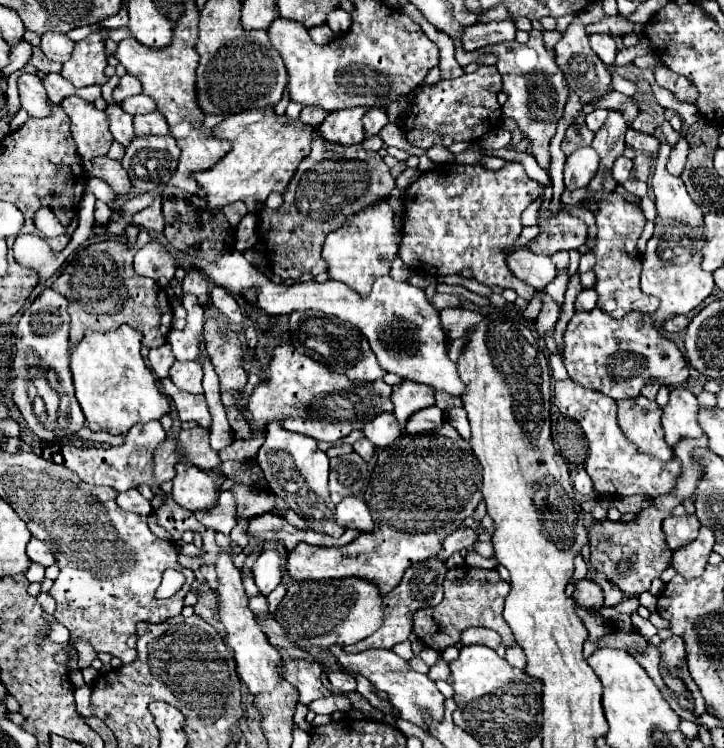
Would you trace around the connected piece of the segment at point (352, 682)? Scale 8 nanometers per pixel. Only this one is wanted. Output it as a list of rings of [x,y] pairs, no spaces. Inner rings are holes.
[[[330,671],[328,673],[328,679],[330,679],[330,683],[334,687],[338,687],[342,691],[354,691],[356,689],[356,679],[354,679],[352,673],[344,673],[344,671],[334,673],[334,671]]]

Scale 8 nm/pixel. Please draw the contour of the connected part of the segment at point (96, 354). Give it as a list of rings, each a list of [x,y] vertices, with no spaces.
[[[122,325],[110,333],[88,331],[78,347],[70,349],[70,371],[74,377],[76,399],[92,431],[126,435],[136,423],[158,421],[168,415],[170,401],[158,391],[152,371],[140,355],[140,333]]]

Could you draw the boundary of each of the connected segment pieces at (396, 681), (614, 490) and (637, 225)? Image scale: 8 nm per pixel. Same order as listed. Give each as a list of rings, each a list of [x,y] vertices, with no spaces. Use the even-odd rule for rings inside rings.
[[[340,645],[336,647],[330,647],[328,649],[336,661],[354,671],[354,673],[360,673],[364,677],[370,679],[370,683],[378,689],[378,691],[384,691],[388,693],[390,697],[390,703],[402,713],[402,719],[422,727],[426,731],[426,723],[424,723],[424,713],[426,715],[432,715],[434,719],[442,719],[444,715],[444,697],[442,693],[436,689],[436,683],[430,681],[426,675],[422,673],[416,673],[408,661],[404,661],[402,657],[398,657],[394,651],[386,651],[386,649],[368,649],[368,651],[362,651],[362,653],[344,653]]]
[[[572,379],[556,381],[554,385],[554,403],[558,411],[574,421],[580,423],[586,439],[588,439],[588,459],[586,459],[586,471],[594,481],[596,497],[630,497],[630,495],[648,495],[650,499],[656,499],[660,495],[672,493],[676,487],[676,479],[682,473],[680,459],[670,459],[668,463],[652,457],[642,455],[636,445],[622,433],[616,421],[616,403],[608,399],[606,395],[598,395],[598,391],[588,391],[572,383]]]
[[[606,193],[600,201],[596,215],[596,225],[598,225],[598,241],[596,247],[592,249],[596,253],[596,293],[598,293],[598,307],[606,311],[610,317],[620,319],[630,311],[640,311],[640,313],[654,313],[658,309],[658,299],[644,295],[640,289],[640,255],[636,249],[636,243],[640,239],[640,233],[644,229],[646,217],[642,215],[640,207],[626,203],[624,197],[616,193]]]

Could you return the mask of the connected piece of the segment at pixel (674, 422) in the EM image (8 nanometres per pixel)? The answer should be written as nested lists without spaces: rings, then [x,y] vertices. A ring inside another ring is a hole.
[[[672,389],[670,403],[662,413],[662,427],[666,431],[666,443],[674,445],[680,439],[698,439],[704,435],[696,421],[698,401],[688,389]]]

